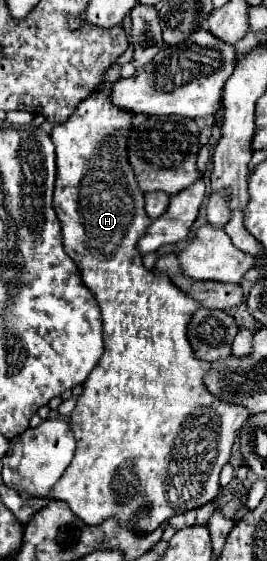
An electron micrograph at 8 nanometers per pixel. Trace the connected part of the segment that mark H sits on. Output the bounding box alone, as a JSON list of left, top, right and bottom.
[48,93,248,531]

